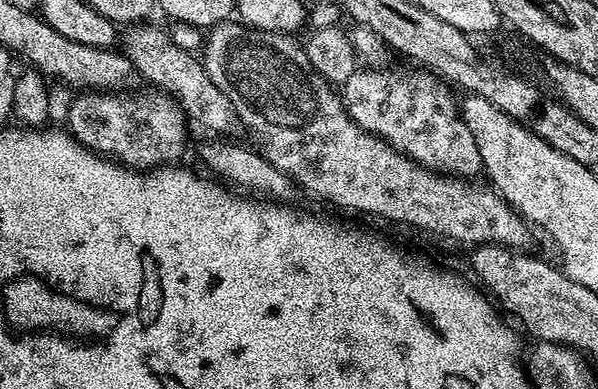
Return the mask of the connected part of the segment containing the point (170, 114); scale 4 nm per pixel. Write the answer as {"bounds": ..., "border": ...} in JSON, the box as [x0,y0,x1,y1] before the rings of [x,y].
{"bounds":[66,93,189,169],"border":[[[79,93],[74,96],[66,126],[77,142],[132,169],[154,169],[180,162],[187,147],[189,120],[178,103],[159,97],[156,103],[126,103],[115,93]]]}

